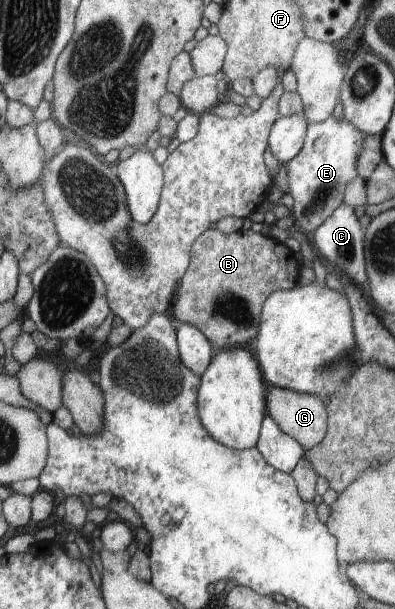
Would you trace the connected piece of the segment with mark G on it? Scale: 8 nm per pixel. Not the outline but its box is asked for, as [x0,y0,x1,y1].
[267,386,330,451]

